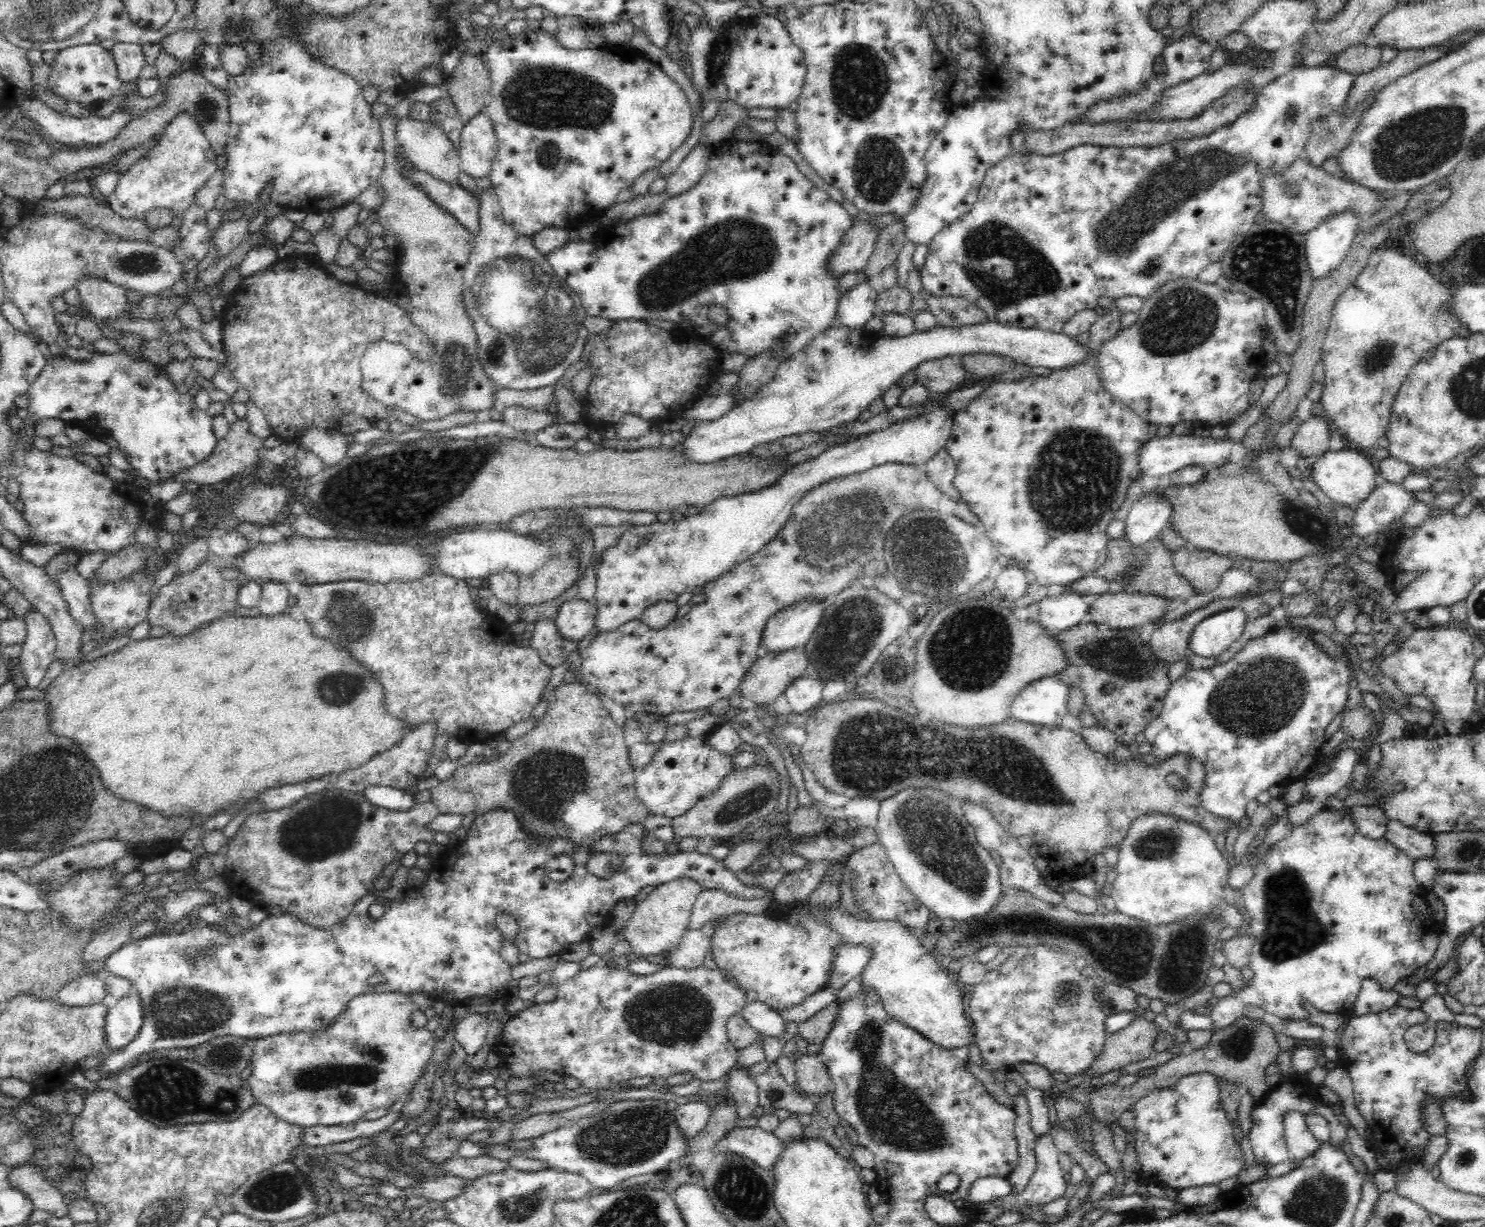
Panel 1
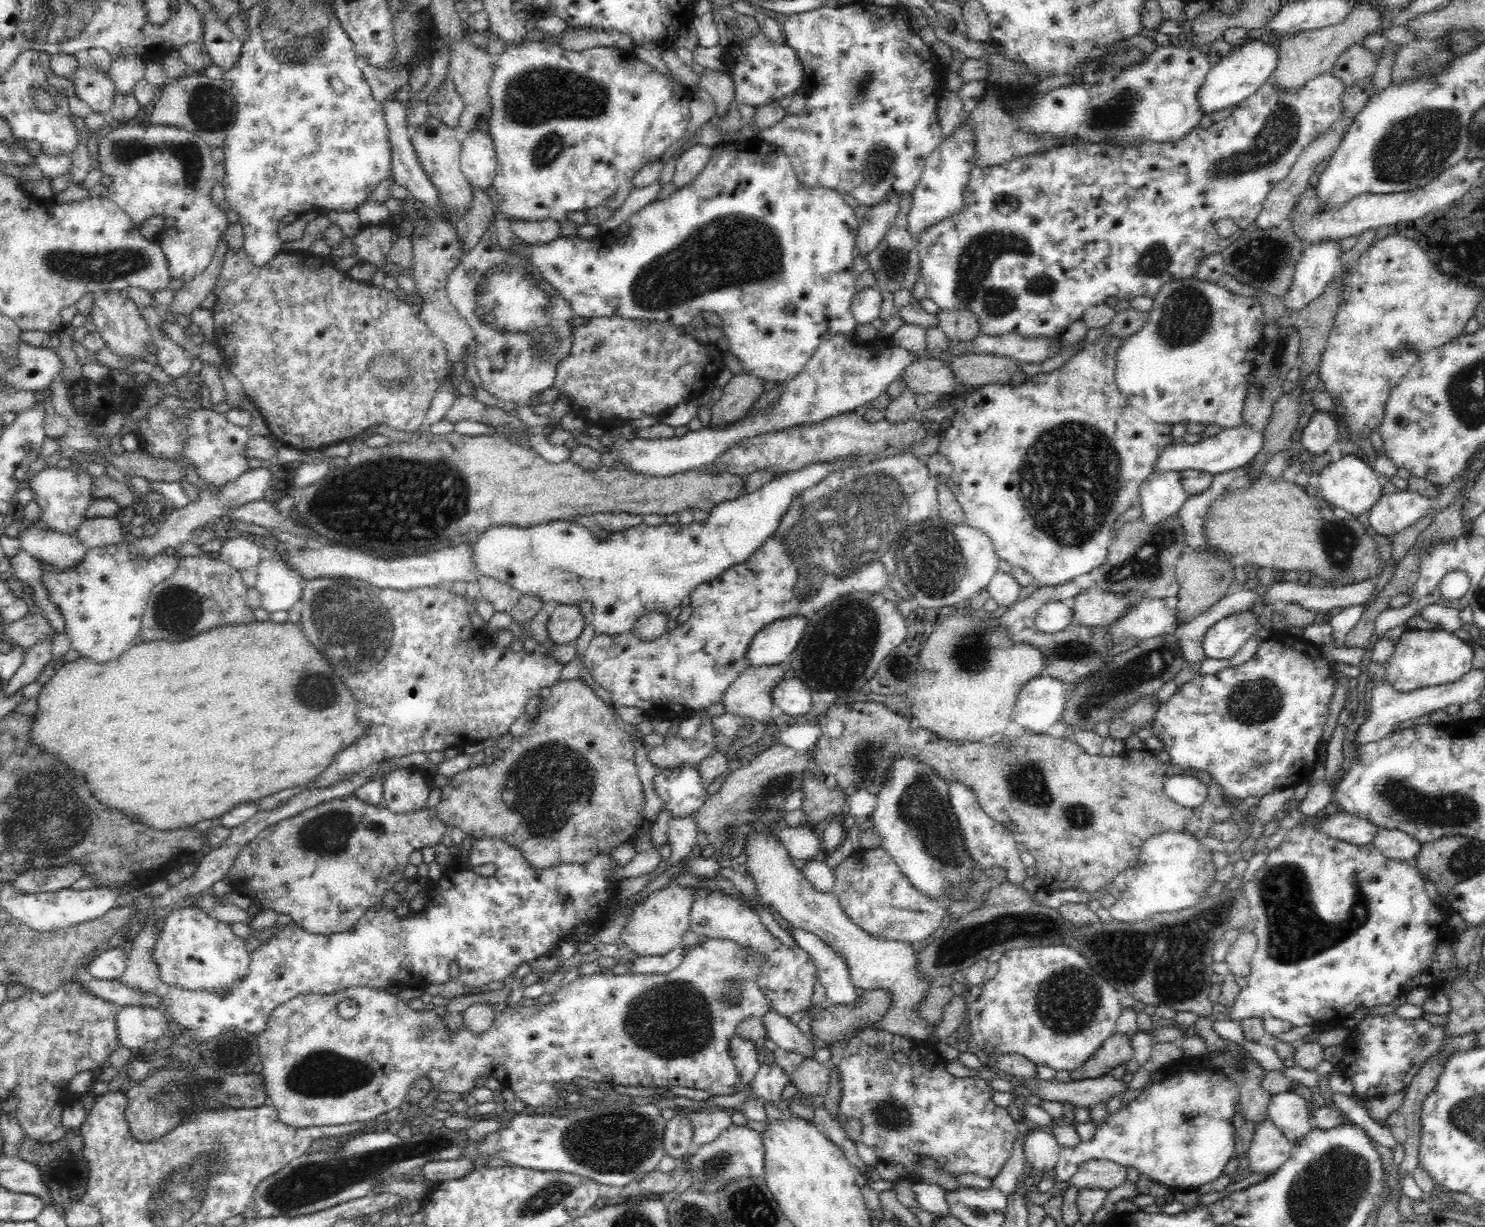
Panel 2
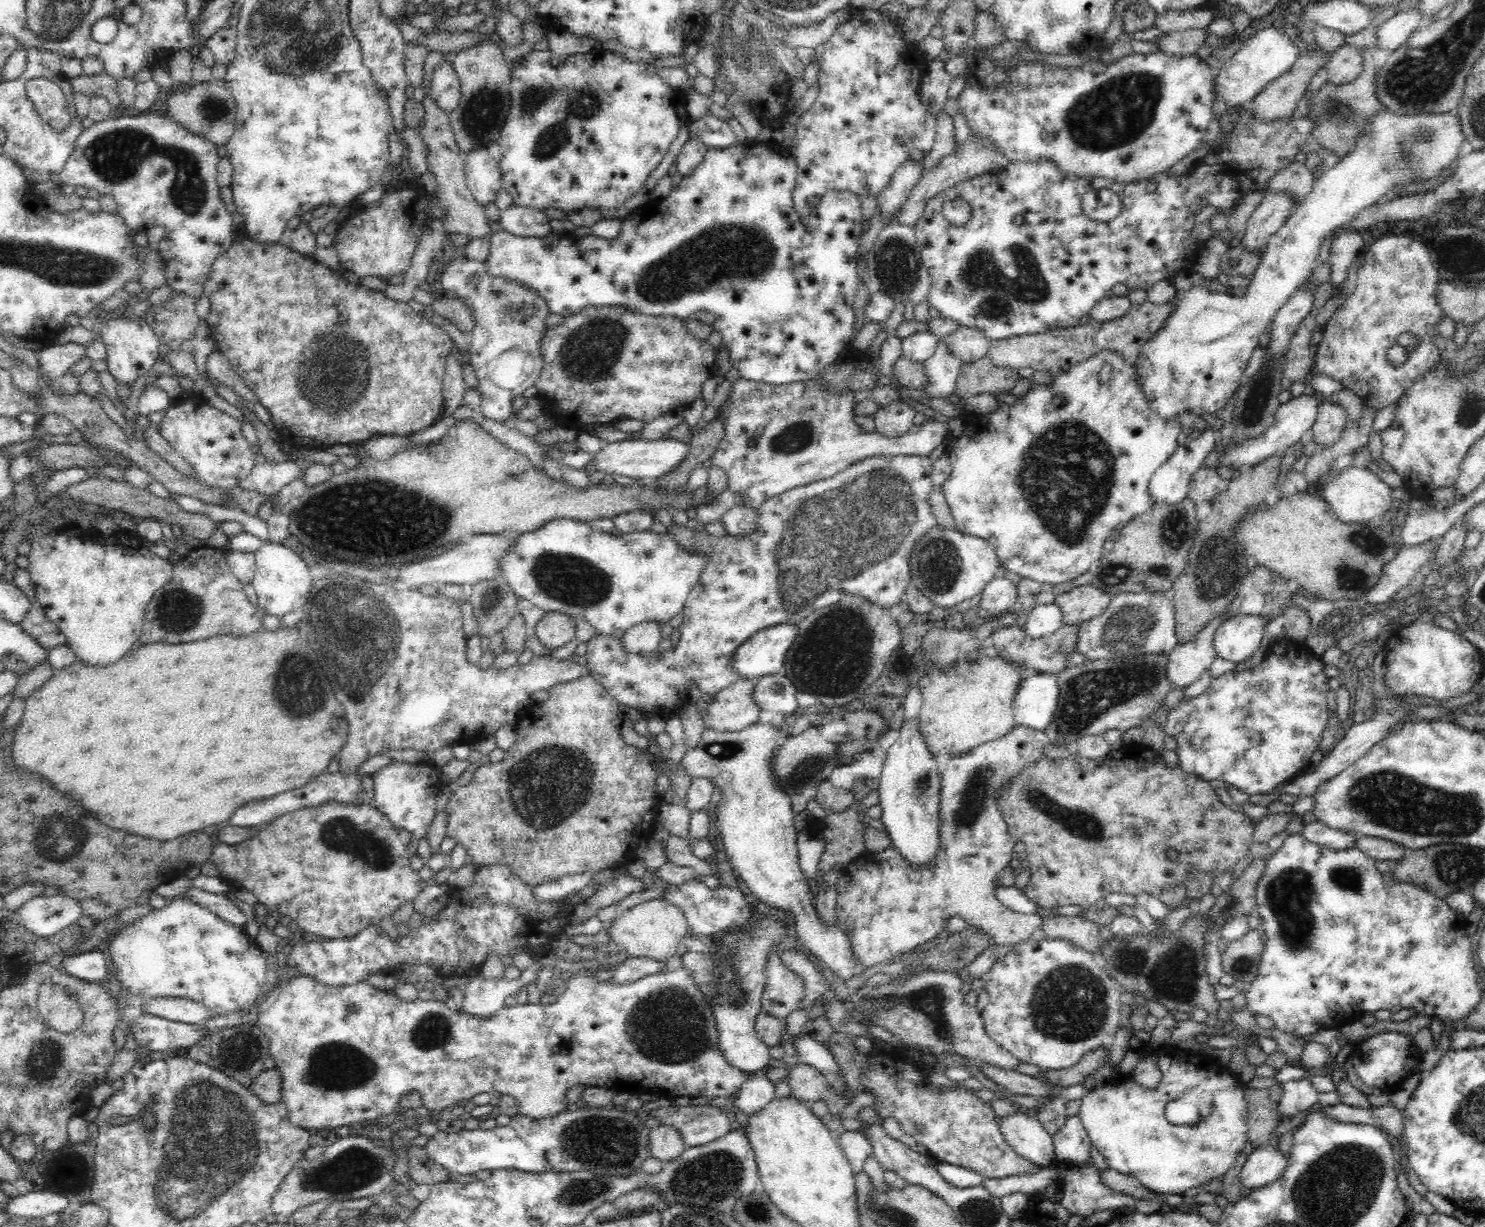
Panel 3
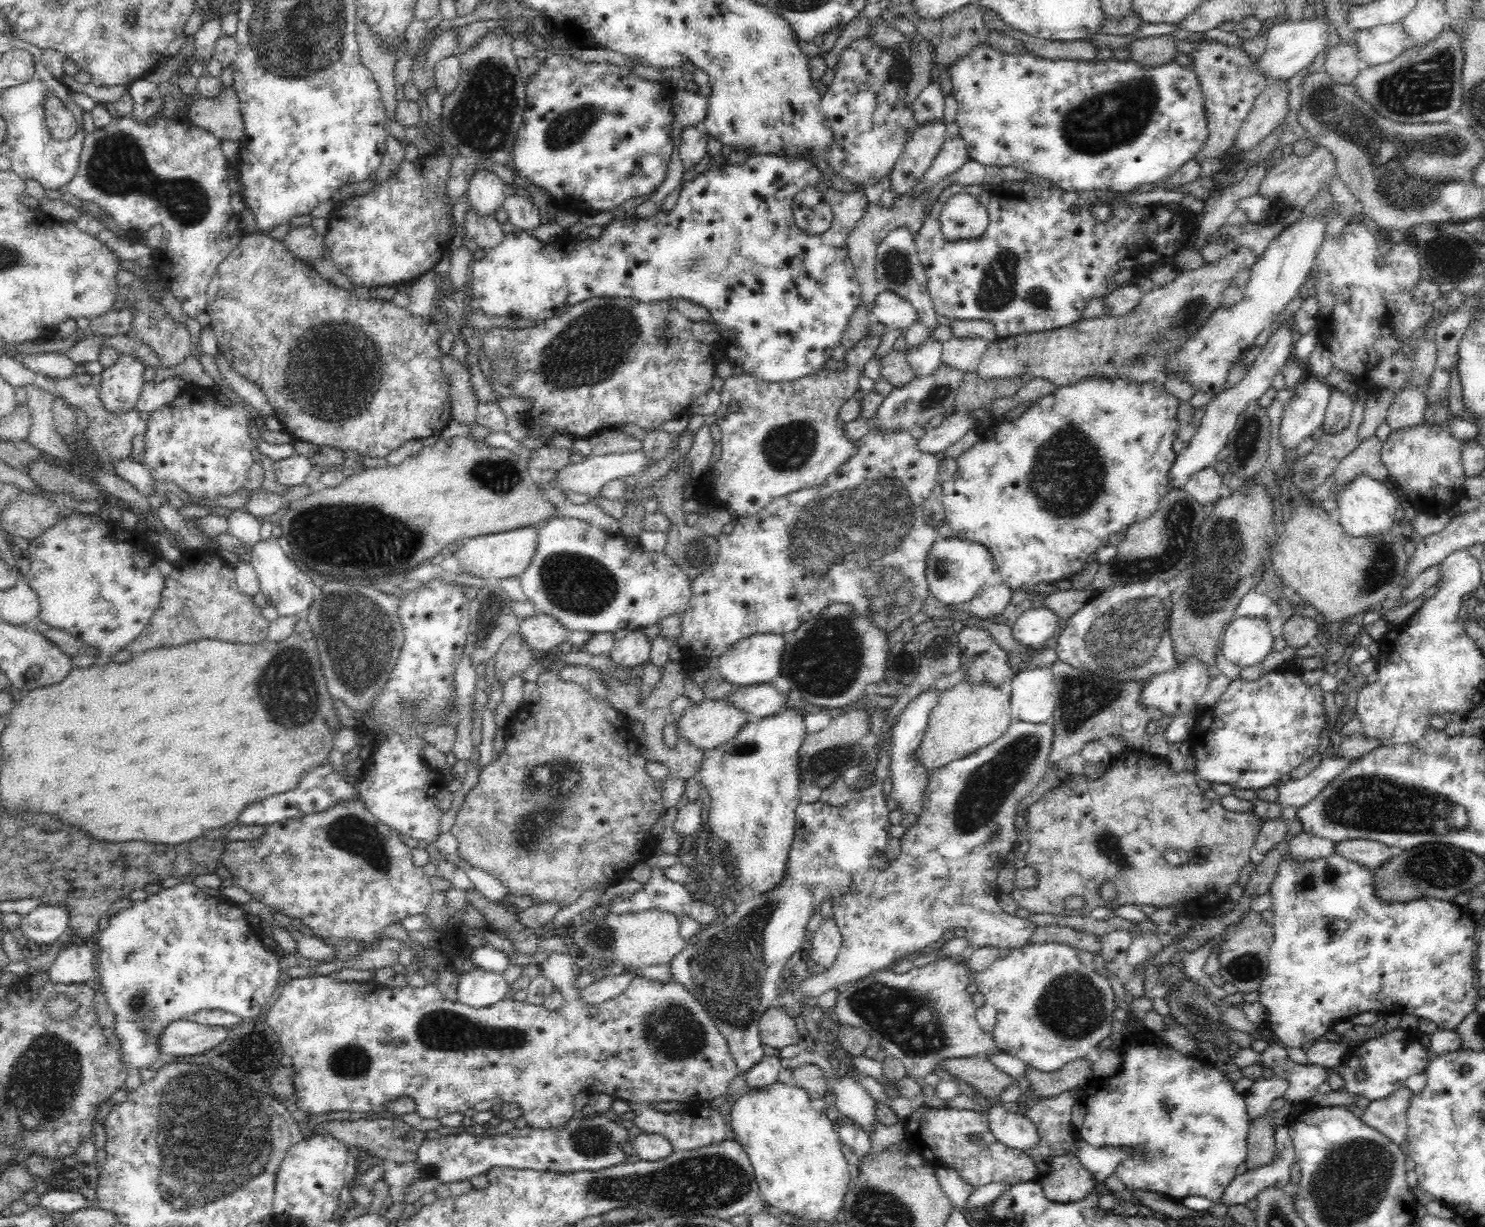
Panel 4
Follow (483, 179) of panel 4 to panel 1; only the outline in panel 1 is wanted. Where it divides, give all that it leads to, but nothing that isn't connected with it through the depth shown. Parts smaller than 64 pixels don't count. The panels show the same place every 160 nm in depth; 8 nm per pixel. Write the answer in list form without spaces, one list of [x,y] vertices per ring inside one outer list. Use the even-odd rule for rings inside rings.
[[[485,112],[465,123],[458,149],[462,172],[476,180],[489,176],[497,146],[492,121]]]

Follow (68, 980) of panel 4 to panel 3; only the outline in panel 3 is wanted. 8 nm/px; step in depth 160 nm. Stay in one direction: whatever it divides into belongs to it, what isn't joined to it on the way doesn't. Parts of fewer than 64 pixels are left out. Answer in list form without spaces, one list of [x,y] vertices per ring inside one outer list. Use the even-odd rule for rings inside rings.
[[[99,948],[73,954],[60,960],[64,972],[81,981],[102,982],[108,972],[106,959]]]

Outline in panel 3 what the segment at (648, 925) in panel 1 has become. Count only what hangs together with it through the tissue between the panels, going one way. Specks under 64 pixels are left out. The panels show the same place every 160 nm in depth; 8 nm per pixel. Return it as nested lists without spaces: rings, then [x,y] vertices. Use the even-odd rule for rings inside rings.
[[[650,899],[620,911],[608,927],[608,935],[618,950],[626,951],[630,957],[650,957],[658,962],[666,962],[668,957],[676,955],[681,939],[689,932],[682,911],[666,899]]]

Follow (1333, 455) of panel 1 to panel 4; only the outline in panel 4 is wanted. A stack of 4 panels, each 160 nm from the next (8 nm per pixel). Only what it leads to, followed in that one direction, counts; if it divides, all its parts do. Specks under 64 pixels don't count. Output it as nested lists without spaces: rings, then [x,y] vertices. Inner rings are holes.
[[[1360,476],[1348,483],[1336,495],[1338,510],[1341,514],[1340,524],[1346,533],[1356,538],[1374,538],[1382,533],[1392,532],[1395,514],[1399,508],[1396,497],[1382,483],[1370,476]]]

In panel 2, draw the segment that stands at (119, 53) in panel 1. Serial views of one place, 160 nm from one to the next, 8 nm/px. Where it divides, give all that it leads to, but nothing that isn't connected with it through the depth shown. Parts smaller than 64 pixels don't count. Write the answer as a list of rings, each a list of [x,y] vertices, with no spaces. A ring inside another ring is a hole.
[[[136,55],[116,57],[111,60],[108,75],[116,93],[133,94],[134,87],[139,80],[144,79],[146,62]]]

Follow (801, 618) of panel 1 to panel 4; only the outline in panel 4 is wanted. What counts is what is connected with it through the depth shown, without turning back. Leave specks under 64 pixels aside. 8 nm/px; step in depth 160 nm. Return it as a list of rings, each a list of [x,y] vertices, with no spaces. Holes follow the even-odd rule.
[[[755,634],[728,647],[716,660],[715,675],[739,687],[761,685],[778,677],[784,650],[784,637],[778,634]]]

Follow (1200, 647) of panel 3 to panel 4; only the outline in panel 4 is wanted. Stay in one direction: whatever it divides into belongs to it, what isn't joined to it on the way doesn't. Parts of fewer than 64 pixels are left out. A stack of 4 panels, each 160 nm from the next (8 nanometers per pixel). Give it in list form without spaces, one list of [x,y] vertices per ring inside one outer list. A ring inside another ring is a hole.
[[[1190,657],[1185,663],[1159,674],[1157,677],[1152,677],[1142,688],[1138,703],[1146,705],[1150,709],[1162,711],[1162,714],[1170,716],[1170,718],[1184,713],[1198,714],[1198,701],[1204,696],[1204,692],[1211,682],[1208,672],[1209,670],[1202,665],[1202,661]]]

